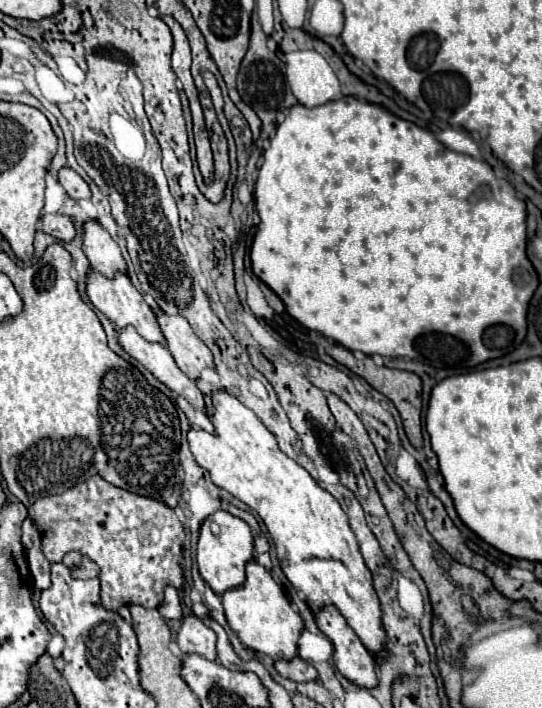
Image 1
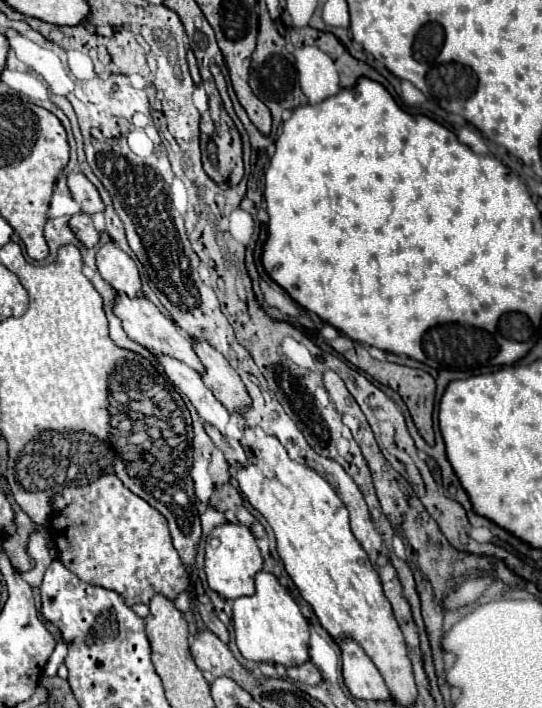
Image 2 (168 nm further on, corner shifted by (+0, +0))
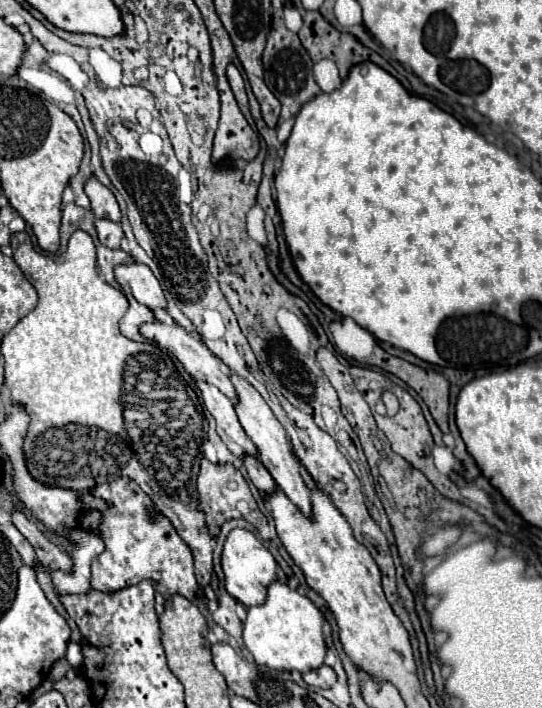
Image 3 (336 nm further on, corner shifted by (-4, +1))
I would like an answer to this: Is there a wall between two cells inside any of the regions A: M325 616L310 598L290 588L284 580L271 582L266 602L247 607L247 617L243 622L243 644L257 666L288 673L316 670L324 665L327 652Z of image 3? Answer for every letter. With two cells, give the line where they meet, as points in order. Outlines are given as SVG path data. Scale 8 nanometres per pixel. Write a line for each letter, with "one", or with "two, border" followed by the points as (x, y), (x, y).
A: one

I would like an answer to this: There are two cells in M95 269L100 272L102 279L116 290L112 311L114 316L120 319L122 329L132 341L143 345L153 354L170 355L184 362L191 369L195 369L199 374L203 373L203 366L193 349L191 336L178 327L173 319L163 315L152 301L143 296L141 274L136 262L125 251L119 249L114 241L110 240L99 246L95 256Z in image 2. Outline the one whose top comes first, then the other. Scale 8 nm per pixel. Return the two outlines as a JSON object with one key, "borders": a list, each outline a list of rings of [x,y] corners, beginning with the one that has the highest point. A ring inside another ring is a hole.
{"borders":[[[[114,241],[99,246],[95,256],[95,269],[116,292],[122,292],[130,298],[143,295],[141,274],[136,262],[119,249]]],[[[116,292],[112,311],[114,312],[114,316],[120,319],[122,329],[124,329],[124,332],[127,333],[132,341],[143,345],[143,347],[146,347],[153,354],[170,355],[170,357],[184,362],[191,369],[195,369],[199,374],[203,373],[203,366],[200,364],[198,356],[193,349],[191,336],[185,333],[181,327],[178,327],[173,319],[163,315],[147,297],[140,295],[130,298],[122,292]]]]}

